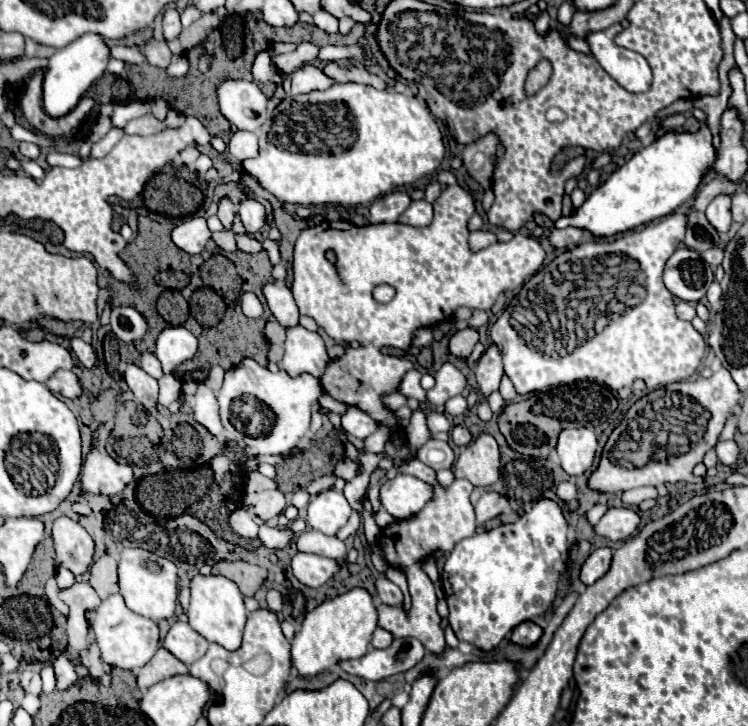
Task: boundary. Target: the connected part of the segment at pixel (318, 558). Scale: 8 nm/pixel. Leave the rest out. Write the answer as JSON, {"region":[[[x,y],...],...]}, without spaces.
{"region":[[[296,553],[292,557],[292,571],[294,575],[308,587],[320,587],[328,579],[340,573],[348,561],[336,561],[328,559],[322,555],[312,555],[312,553]]]}

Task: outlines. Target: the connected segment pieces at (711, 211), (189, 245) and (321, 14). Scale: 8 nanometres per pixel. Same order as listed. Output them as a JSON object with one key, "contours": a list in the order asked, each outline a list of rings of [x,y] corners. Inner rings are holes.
{"contours":[[[[726,195],[716,197],[706,207],[706,217],[708,217],[710,225],[718,233],[728,233],[730,231],[730,225],[732,225],[732,217],[730,217],[730,197],[726,197]]],[[[198,215],[184,219],[172,231],[172,241],[176,243],[176,247],[180,247],[182,251],[186,251],[190,255],[202,253],[210,237],[212,237],[212,231],[208,229],[206,219],[204,217],[198,217]]],[[[318,11],[318,13],[314,15],[314,25],[316,25],[318,29],[330,33],[330,35],[332,35],[332,33],[338,33],[338,19],[336,19],[334,15],[326,13],[326,11]]]]}

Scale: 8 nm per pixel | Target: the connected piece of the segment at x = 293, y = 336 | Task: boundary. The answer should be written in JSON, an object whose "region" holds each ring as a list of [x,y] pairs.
{"region":[[[292,325],[286,329],[282,365],[290,375],[310,373],[320,377],[328,361],[330,357],[326,353],[324,341],[316,331],[308,331],[302,325]]]}

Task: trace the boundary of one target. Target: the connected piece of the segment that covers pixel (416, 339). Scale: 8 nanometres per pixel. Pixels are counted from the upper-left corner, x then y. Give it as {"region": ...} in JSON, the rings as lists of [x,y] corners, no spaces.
{"region":[[[422,328],[414,332],[412,337],[412,346],[414,347],[426,347],[430,346],[433,342],[432,328]]]}

